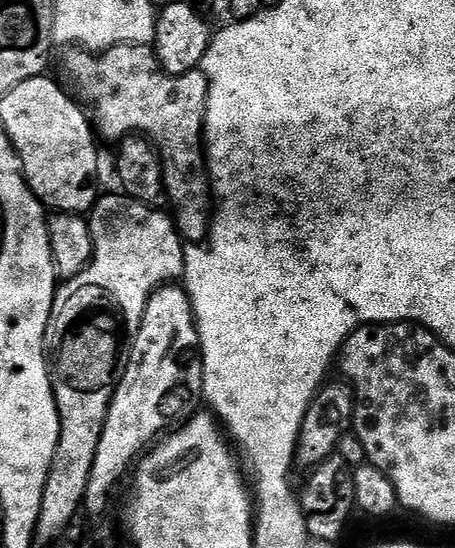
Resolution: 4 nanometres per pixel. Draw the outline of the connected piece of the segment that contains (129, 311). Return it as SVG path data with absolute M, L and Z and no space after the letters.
M127 194L101 195L87 217L92 235L92 261L88 269L59 285L63 292L76 292L76 284L100 284L114 298L124 315L129 333L140 328L148 298L159 288L179 281L184 274L186 244L176 230L175 219L167 211L147 208Z

